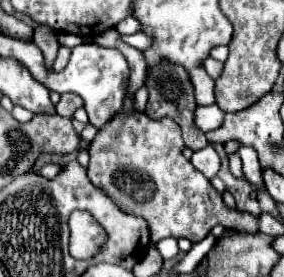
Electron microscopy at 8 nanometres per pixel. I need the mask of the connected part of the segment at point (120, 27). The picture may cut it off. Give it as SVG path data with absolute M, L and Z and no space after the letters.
M127 16L125 20L121 20L121 22L115 26L115 30L117 30L119 34L133 34L133 32L139 32L139 22L137 22L133 16Z

